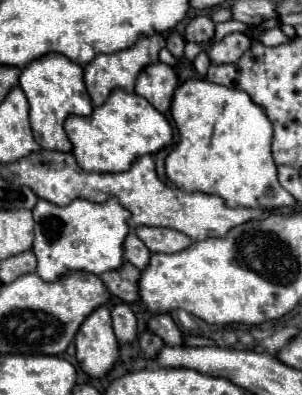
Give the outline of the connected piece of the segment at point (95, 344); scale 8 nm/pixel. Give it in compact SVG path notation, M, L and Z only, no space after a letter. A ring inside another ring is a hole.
M107 306L95 308L81 324L75 336L77 362L93 378L105 376L117 360L119 346L111 328Z

